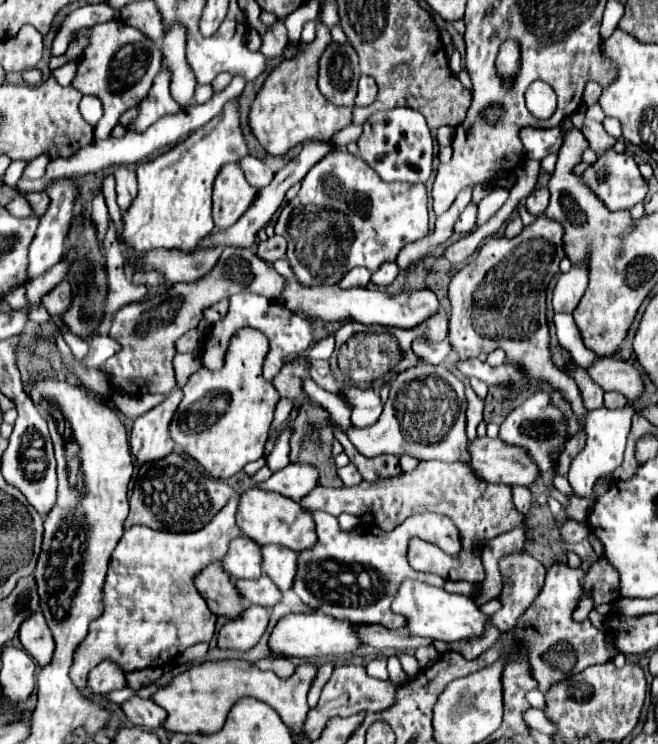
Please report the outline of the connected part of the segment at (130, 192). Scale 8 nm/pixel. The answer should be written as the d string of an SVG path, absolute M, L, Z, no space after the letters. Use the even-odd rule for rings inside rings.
M121 166L114 172L114 177L116 180L117 203L121 212L125 213L137 195L136 173L125 166Z

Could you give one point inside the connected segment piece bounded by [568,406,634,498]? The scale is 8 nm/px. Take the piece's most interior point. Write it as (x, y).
(607, 430)

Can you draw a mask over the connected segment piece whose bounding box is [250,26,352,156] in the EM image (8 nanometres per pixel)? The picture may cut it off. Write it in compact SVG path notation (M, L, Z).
M322 26L316 28L316 40L312 44L302 44L302 52L296 58L286 58L272 70L250 110L250 128L254 136L274 156L286 154L306 140L326 142L334 132L352 122L352 110L342 110L342 106L326 102L318 90L318 60L322 50L330 44L330 30L322 30Z

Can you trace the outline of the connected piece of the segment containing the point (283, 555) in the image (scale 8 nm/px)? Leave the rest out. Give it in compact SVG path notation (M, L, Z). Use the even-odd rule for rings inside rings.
M262 546L262 566L264 572L272 578L272 582L282 590L290 590L296 576L296 560L298 552L286 550L284 546Z

